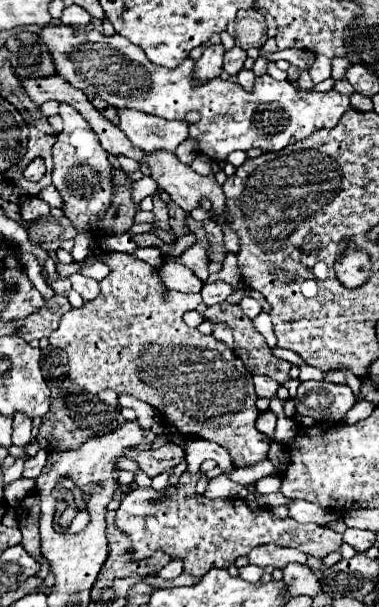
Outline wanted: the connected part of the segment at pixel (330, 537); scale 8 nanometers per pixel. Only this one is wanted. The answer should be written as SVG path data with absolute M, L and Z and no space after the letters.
M183 471L179 475L179 483L169 483L163 493L153 487L135 487L123 497L119 509L115 511L115 527L131 539L133 561L141 561L157 551L163 551L171 559L183 561L183 573L203 575L213 567L227 569L239 555L247 555L253 547L263 543L293 547L317 559L339 551L343 543L341 533L331 531L329 527L297 523L291 517L281 519L269 509L251 509L245 499L239 497L209 499L199 495L195 485L203 475L203 471Z

